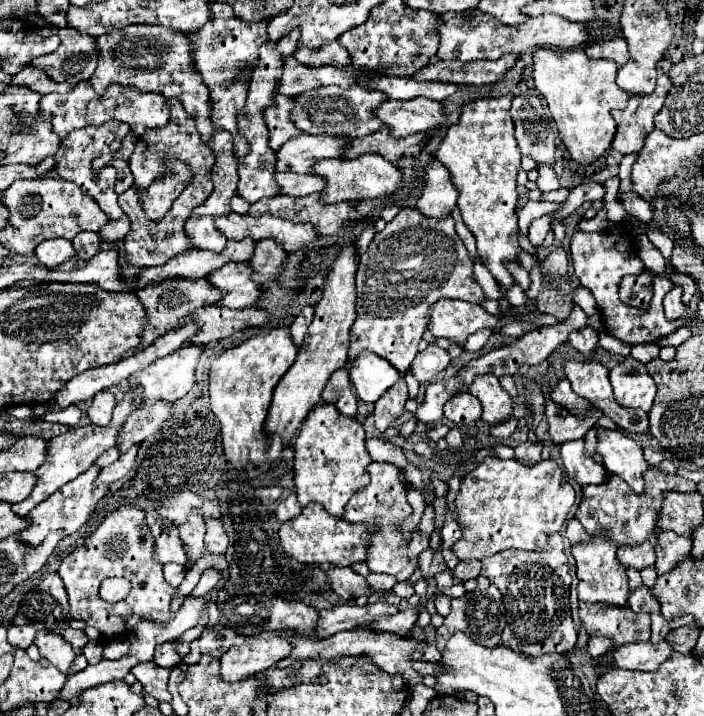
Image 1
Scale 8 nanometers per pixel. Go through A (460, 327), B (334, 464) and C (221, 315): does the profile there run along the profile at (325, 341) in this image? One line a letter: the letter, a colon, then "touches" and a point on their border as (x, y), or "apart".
A: apart
B: touches (305, 417)
C: apart

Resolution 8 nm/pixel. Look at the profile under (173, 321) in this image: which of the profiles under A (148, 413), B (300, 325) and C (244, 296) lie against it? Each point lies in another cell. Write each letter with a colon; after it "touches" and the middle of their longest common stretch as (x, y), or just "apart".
A: apart
B: apart
C: touches (217, 288)

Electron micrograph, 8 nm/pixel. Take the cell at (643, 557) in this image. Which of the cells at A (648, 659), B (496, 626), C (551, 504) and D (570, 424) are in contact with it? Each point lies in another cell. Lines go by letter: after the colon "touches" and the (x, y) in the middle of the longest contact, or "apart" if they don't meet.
A: apart
B: apart
C: apart
D: apart

